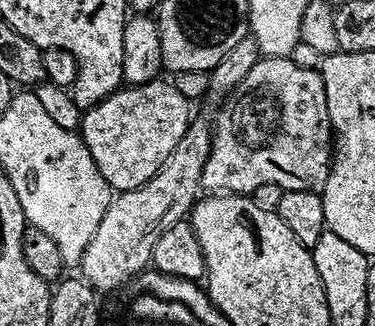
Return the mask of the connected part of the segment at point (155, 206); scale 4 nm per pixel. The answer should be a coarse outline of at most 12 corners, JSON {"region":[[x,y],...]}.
{"region":[[191,121],[152,180],[111,197],[80,263],[97,293],[147,269],[194,209],[214,132]]}

